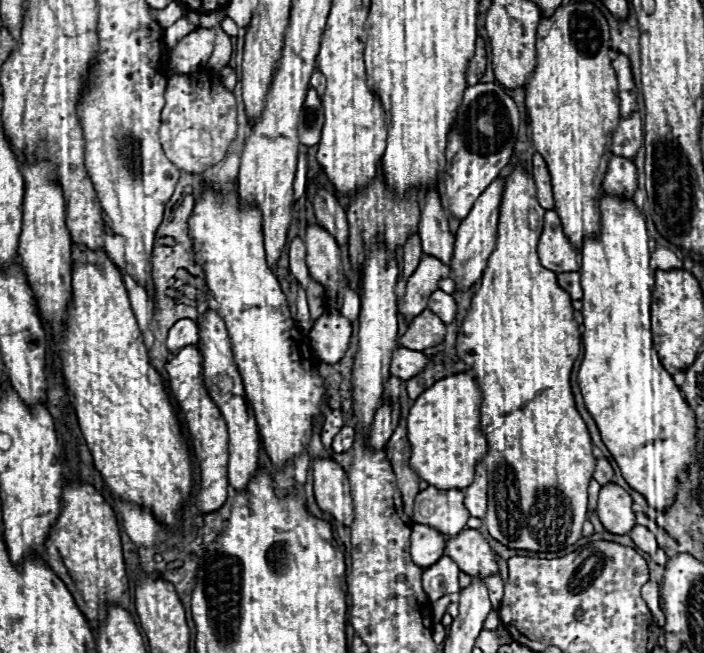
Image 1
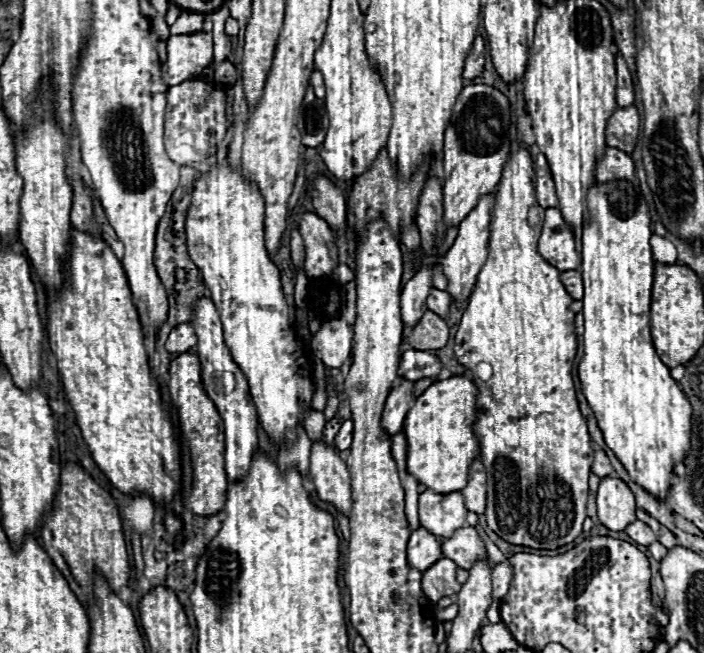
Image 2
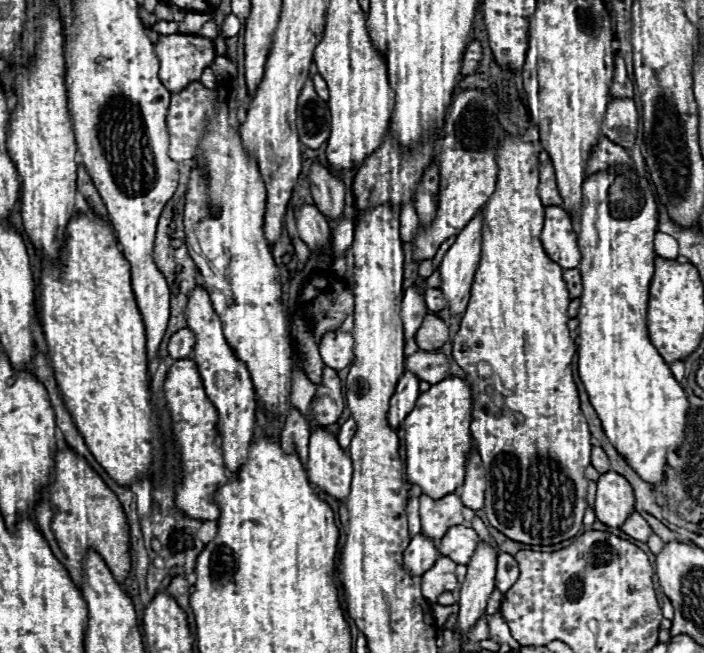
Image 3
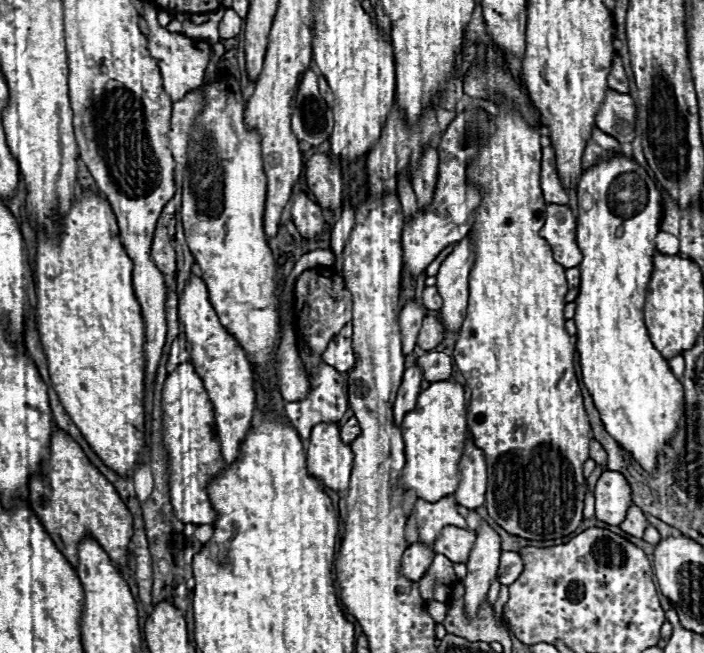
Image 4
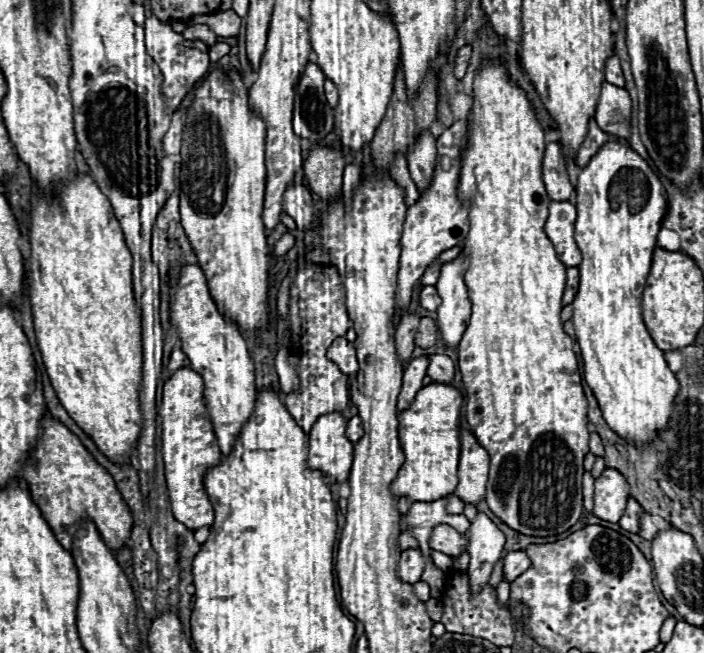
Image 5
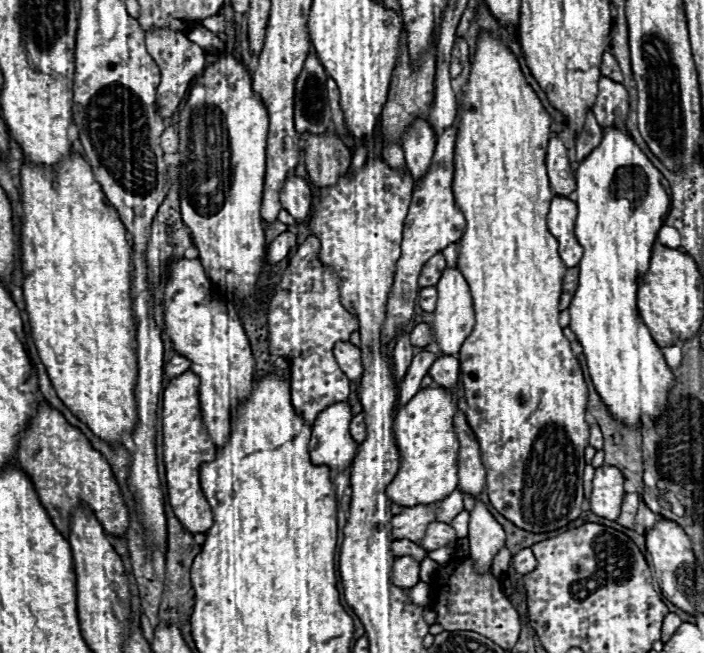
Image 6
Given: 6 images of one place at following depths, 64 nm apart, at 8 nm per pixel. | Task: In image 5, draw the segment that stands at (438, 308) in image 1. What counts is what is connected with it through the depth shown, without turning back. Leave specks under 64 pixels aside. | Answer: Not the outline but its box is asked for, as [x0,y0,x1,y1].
[420,286,440,312]

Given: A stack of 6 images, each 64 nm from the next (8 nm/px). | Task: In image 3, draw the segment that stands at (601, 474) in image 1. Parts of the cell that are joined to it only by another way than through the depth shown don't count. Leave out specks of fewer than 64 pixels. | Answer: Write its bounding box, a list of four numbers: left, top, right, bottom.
[592,446,610,474]

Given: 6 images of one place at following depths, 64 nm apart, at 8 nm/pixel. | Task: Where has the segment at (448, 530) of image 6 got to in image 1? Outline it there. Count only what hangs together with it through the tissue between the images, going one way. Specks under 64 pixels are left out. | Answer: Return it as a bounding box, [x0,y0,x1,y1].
[444,528,498,576]

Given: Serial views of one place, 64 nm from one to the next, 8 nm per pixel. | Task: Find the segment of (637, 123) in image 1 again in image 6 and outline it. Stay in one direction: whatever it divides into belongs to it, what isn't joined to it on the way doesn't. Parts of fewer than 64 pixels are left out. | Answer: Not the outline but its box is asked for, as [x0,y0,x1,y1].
[592,76,628,130]

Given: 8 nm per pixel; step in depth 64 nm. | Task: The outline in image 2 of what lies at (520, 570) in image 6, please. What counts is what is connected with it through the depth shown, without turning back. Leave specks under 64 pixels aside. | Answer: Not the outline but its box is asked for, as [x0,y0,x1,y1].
[492,560,514,598]

